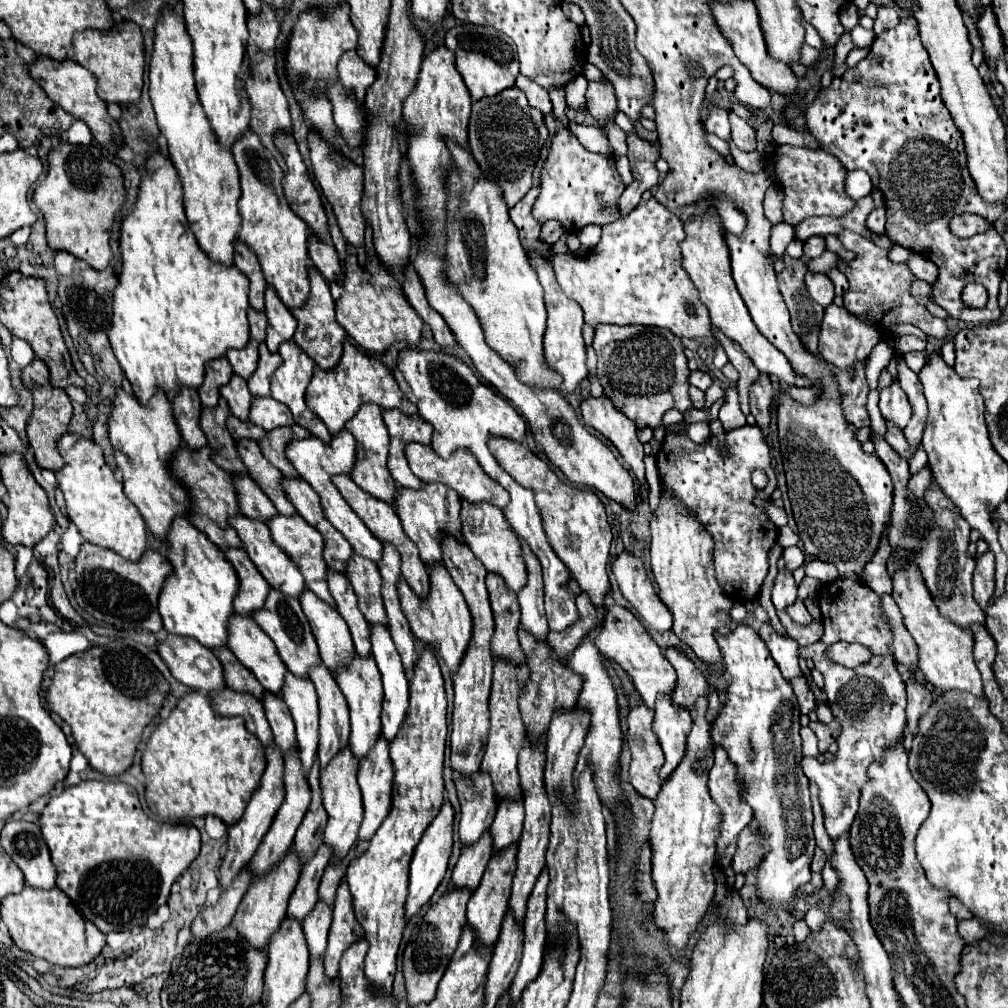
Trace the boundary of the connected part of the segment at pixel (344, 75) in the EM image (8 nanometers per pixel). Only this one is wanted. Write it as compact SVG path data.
M345 52L339 60L339 80L347 90L353 90L355 98L359 100L359 104L363 104L365 100L365 90L367 86L373 84L373 80L377 78L375 68L371 68L365 60L359 60L357 52Z

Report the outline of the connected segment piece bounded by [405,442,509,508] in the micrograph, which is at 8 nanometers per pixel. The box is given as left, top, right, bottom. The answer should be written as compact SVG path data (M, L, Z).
M411 442L405 448L405 458L413 470L413 474L421 480L421 482L441 482L453 490L459 492L461 498L469 500L469 502L491 502L499 508L505 508L509 502L509 494L507 490L499 484L493 482L483 468L479 468L479 462L475 460L475 456L471 456L471 452L455 452L455 456L451 456L451 460L443 460L441 456L435 456L431 446L423 446L423 444L415 444Z

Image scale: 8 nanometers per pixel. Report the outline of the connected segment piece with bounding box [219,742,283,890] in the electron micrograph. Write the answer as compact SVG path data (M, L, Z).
M271 742L271 748L265 748L265 756L267 756L267 768L265 768L259 788L255 790L253 798L249 800L241 820L237 824L229 826L229 830L227 830L227 854L223 858L221 870L219 870L219 882L221 882L223 890L233 882L233 878L241 872L241 868L253 858L255 850L261 844L261 838L265 836L265 832L269 830L269 826L273 822L275 812L279 810L279 804L283 802L283 756L279 756L279 748L275 748L275 742Z

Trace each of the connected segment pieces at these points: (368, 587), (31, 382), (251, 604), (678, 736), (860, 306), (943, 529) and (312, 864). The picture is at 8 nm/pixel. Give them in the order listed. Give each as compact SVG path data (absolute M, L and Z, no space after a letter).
M353 554L347 560L345 576L349 578L359 598L359 610L363 612L367 622L387 626L387 614L381 600L381 576L377 564L371 564L371 560L363 560L363 556L359 554Z
M35 358L29 366L25 366L21 370L21 382L33 394L33 412L27 420L27 438L29 438L29 446L33 448L35 462L37 462L37 466L47 468L47 470L59 470L63 466L63 460L61 460L61 454L57 452L57 440L67 432L71 414L73 414L71 400L65 394L65 390L51 386L49 368L39 358Z
M227 548L227 552L223 554L239 576L239 596L235 598L235 612L251 616L255 610L263 608L263 602L269 594L269 584L267 580L263 580L255 564L251 564L251 558L243 548Z
M659 696L655 702L655 720L653 720L653 730L661 742L661 748L665 752L665 764L659 772L661 780L665 780L677 764L685 756L685 744L687 744L687 734L693 726L691 714L687 708L675 706L667 696Z
M843 230L839 234L839 240L843 242L843 246L847 250L851 250L855 254L855 258L849 264L845 264L839 258L839 270L849 280L849 290L843 296L845 308L849 312L857 314L861 320L869 322L879 332L885 332L889 328L889 324L909 322L909 324L921 328L927 336L933 336L933 338L945 338L947 336L945 320L931 316L927 312L927 308L921 306L921 304L917 304L913 300L913 296L909 294L909 288L911 288L911 282L915 280L915 276L911 274L911 270L907 268L907 264L893 264L893 262L889 262L887 260L887 250L875 246L871 240L863 238L863 236L855 234L855 232Z
M931 482L931 486L925 490L921 498L933 512L935 520L931 532L923 538L923 544L919 546L919 556L915 556L915 564L923 572L925 584L939 606L939 612L947 618L951 618L957 626L961 628L971 628L971 624L979 622L985 624L985 614L979 608L979 604L973 600L973 570L975 570L975 558L969 556L967 546L969 546L969 524L959 516L959 510L947 496L943 496L943 490Z
M321 844L319 850L315 852L315 856L303 864L299 882L289 900L287 916L295 918L295 920L303 920L309 914L309 910L317 904L317 900L319 900L317 888L319 888L321 874L325 870L325 866L329 864L329 860L331 860L331 848L323 848L323 844Z

